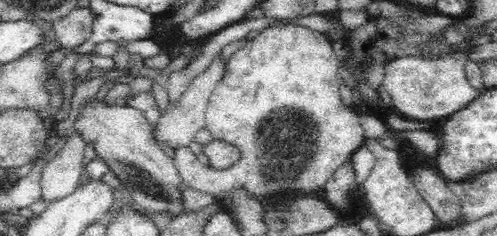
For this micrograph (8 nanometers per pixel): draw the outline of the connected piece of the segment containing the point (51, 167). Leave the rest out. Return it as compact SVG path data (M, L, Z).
M74 129L60 153L45 163L41 177L42 198L46 202L60 199L73 191L80 180L86 141L78 129Z

